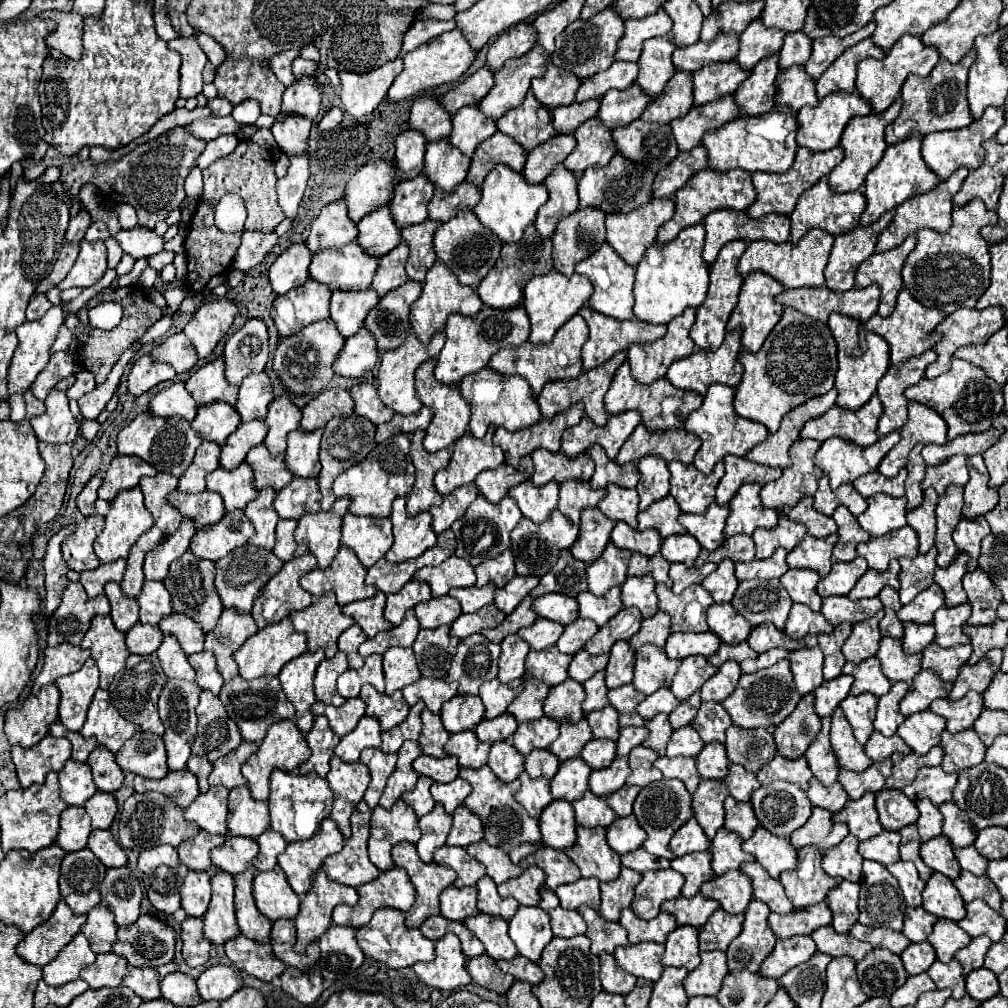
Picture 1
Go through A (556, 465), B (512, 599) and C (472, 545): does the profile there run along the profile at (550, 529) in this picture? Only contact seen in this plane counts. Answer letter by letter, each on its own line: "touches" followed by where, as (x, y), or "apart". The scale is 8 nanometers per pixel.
A: apart
B: touches (528, 575)
C: touches (512, 532)

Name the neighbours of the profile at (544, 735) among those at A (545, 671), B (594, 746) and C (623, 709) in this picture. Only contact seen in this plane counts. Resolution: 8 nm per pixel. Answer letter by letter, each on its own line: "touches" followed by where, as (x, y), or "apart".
A: apart
B: apart
C: apart

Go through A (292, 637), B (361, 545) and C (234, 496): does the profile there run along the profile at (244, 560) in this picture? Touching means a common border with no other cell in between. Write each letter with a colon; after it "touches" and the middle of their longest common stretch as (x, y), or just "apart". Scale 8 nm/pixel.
A: apart
B: apart
C: apart

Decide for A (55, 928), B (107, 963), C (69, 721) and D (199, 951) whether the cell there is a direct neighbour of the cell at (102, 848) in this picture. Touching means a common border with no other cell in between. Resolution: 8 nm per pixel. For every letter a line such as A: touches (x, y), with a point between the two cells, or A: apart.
A: apart
B: apart
C: apart
D: apart

